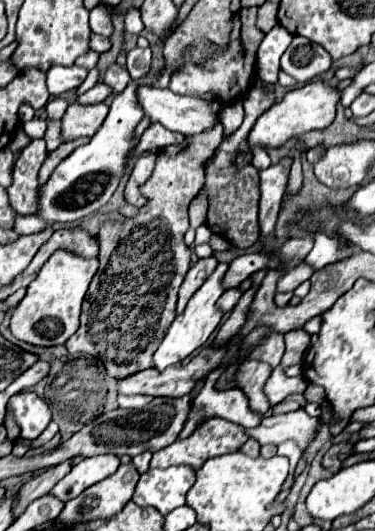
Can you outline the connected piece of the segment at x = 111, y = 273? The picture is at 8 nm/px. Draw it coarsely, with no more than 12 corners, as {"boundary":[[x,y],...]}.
{"boundary":[[223,127],[157,153],[147,203],[97,231],[69,353],[153,367],[191,265],[187,207]]}

